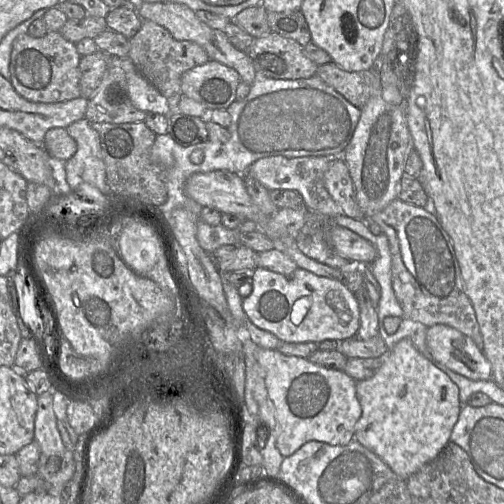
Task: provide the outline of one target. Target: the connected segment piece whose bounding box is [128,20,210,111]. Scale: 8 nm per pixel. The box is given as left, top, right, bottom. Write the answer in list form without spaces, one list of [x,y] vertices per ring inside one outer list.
[[[143,20],[140,30],[130,39],[128,57],[143,77],[167,99],[171,111],[177,111],[183,94],[181,90],[183,73],[210,60],[200,45],[192,41],[175,39],[166,28],[151,20]]]

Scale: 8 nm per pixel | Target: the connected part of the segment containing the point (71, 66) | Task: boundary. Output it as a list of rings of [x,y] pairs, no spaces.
[[[48,31],[40,38],[21,34],[12,45],[10,82],[20,96],[31,102],[68,101],[80,96],[80,59],[76,44],[66,40],[60,32]]]

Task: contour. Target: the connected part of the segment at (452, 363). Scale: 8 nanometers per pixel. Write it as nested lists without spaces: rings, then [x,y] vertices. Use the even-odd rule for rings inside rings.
[[[436,324],[428,327],[426,344],[434,359],[470,380],[493,379],[492,366],[475,342],[457,329]]]

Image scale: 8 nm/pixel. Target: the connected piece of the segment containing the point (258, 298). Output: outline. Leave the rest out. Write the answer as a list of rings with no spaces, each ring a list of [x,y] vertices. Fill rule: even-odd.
[[[257,267],[252,279],[253,291],[243,299],[242,308],[259,329],[268,331],[286,343],[343,341],[356,336],[360,326],[358,302],[337,279],[319,277],[297,268],[290,276]]]

